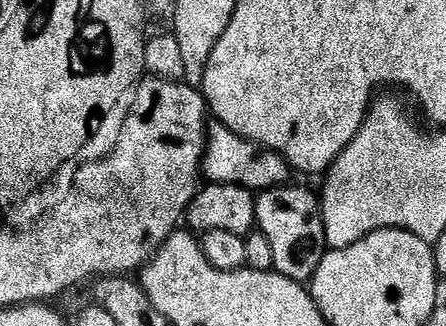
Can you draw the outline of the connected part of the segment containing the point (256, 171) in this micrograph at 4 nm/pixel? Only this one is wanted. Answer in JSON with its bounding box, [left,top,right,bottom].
[202,118,290,193]

